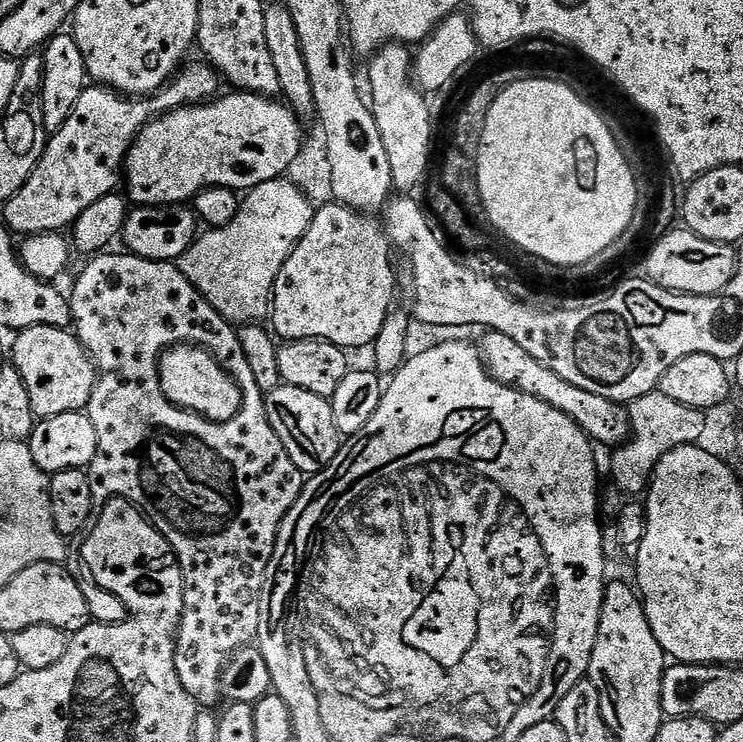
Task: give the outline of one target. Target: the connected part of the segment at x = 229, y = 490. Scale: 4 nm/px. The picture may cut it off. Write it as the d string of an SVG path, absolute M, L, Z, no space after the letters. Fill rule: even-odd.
M96 254L92 260L80 272L76 285L70 291L72 301L72 324L74 335L80 340L80 345L88 351L96 365L96 385L90 394L90 402L87 406L90 422L94 422L94 434L98 434L98 450L94 454L91 464L86 471L90 478L90 494L97 505L104 505L112 496L120 496L136 505L148 521L153 524L169 540L170 546L176 552L180 560L181 570L184 572L184 614L180 620L179 631L176 633L176 669L178 678L182 678L182 686L186 686L186 694L194 698L197 705L216 706L221 703L220 676L224 673L224 665L228 663L228 657L240 648L247 648L260 635L260 595L264 589L264 575L270 566L270 558L274 554L276 539L280 533L282 522L286 514L298 502L306 483L305 473L294 466L286 446L282 446L282 438L274 434L274 426L270 426L270 418L266 414L264 405L265 392L258 386L254 373L250 371L250 362L242 350L237 329L229 321L225 320L214 306L205 299L203 294L187 280L175 263L162 260L147 260L141 256L123 254L124 256L108 256L109 254ZM177 345L203 346L212 354L233 377L237 386L241 388L241 408L236 417L230 418L224 423L216 423L208 420L197 412L188 411L187 408L178 408L167 400L166 394L160 385L159 364L162 350L174 348Z

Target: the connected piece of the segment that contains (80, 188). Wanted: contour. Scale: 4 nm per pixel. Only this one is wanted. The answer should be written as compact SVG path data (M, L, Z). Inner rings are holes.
M203 59L185 63L164 87L147 98L129 98L103 86L85 87L70 118L47 137L44 153L26 184L2 205L3 223L21 237L63 233L89 206L121 187L124 161L136 136L157 116L189 104L203 104L221 91L222 77Z

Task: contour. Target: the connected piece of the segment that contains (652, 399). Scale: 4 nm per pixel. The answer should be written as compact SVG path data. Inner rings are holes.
M654 391L627 405L630 435L611 453L612 480L628 498L640 498L648 491L652 470L670 450L687 444L698 444L706 418L698 408L675 404L666 394Z

